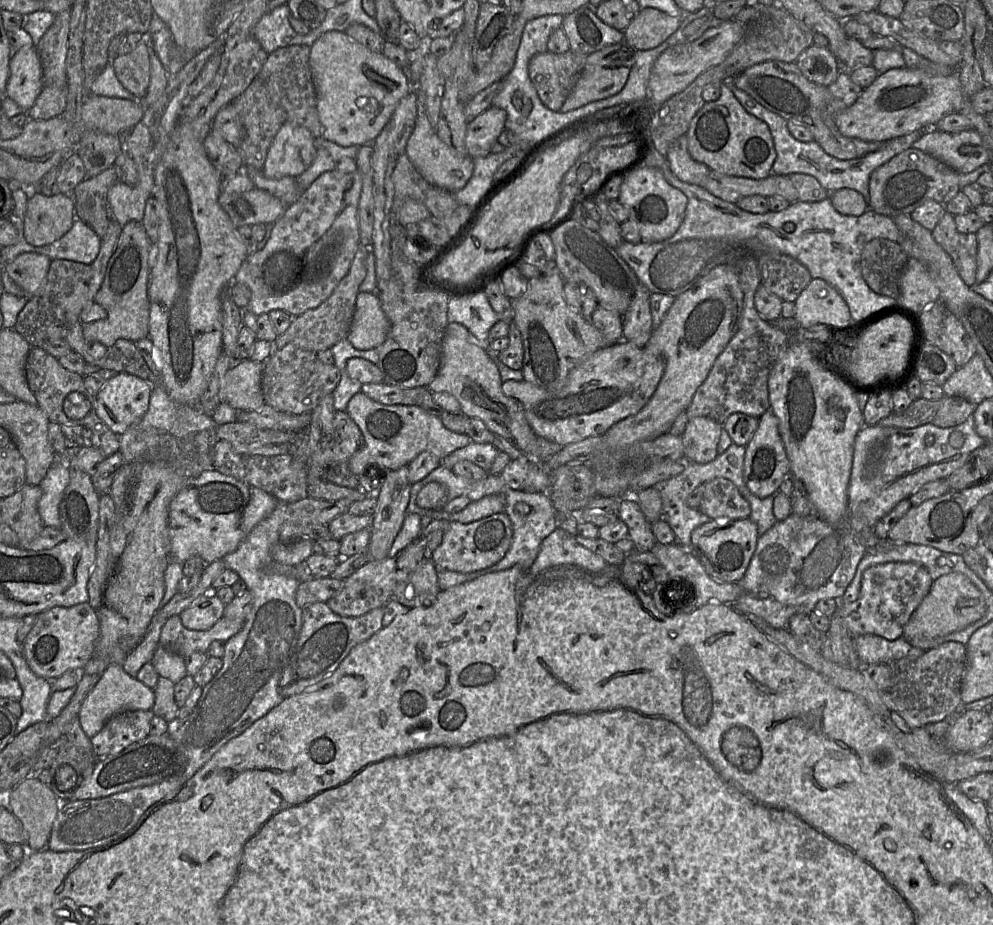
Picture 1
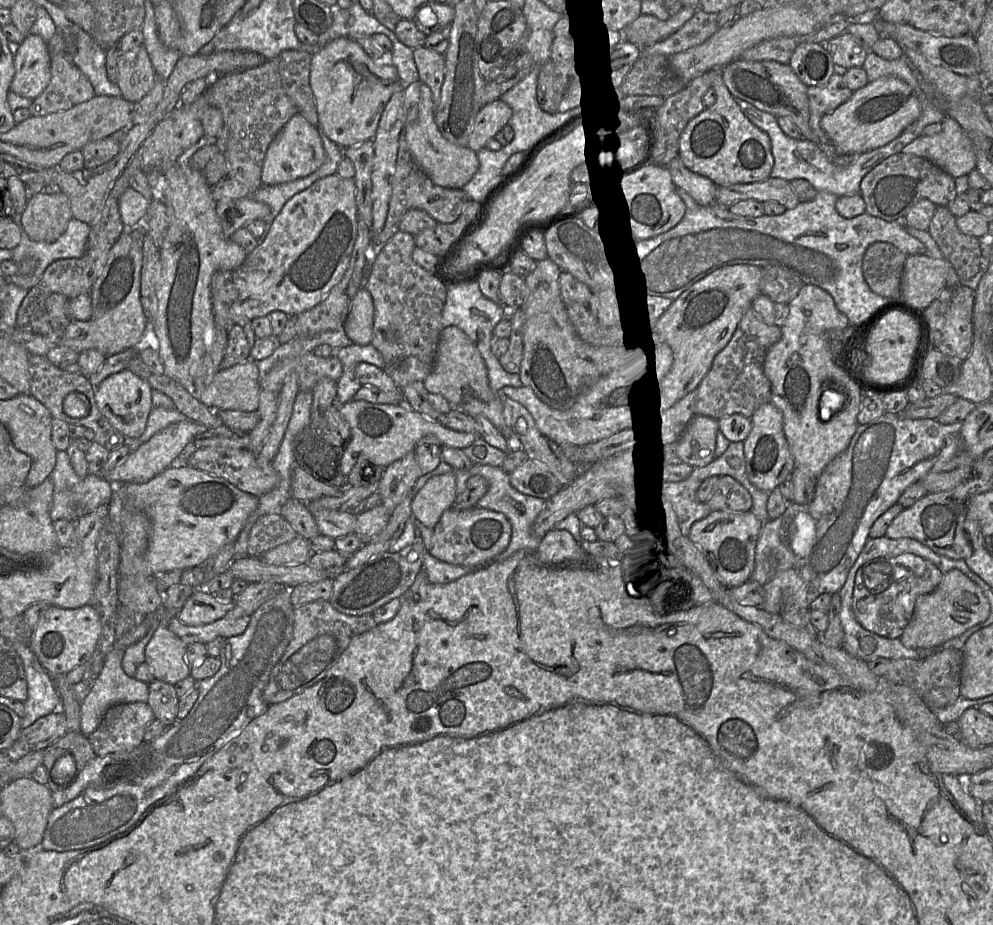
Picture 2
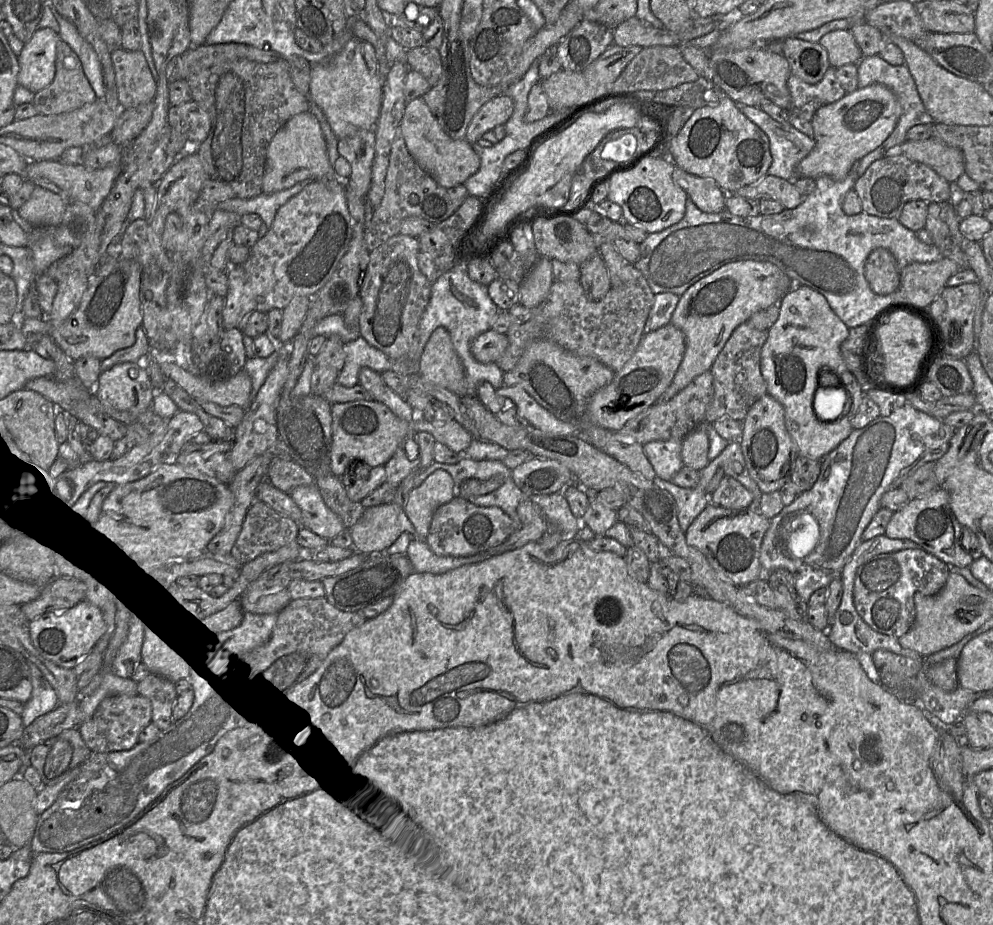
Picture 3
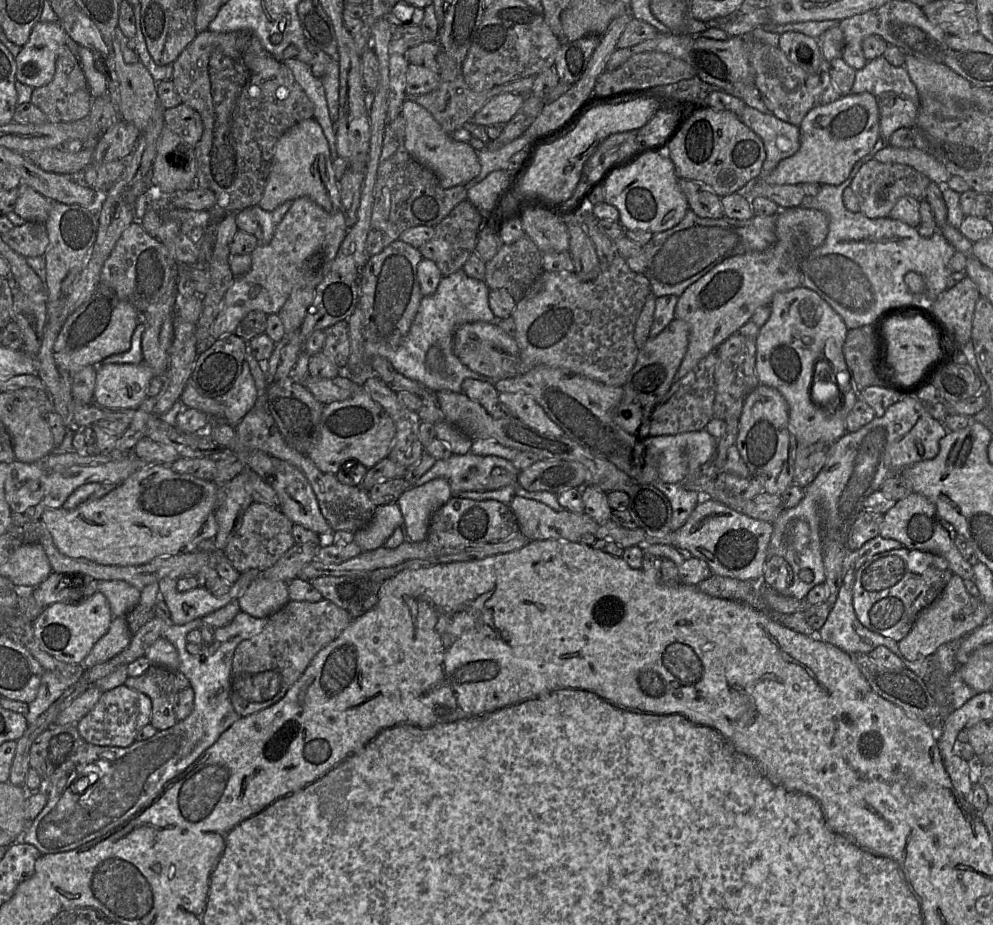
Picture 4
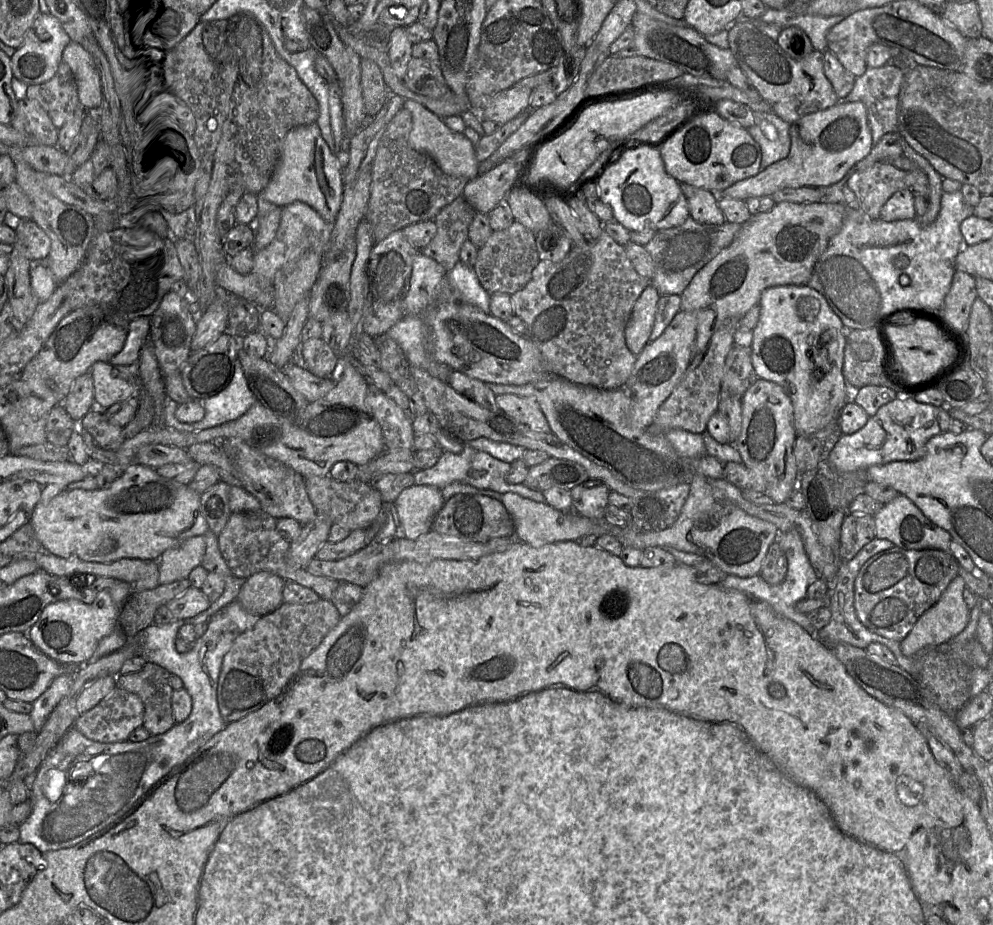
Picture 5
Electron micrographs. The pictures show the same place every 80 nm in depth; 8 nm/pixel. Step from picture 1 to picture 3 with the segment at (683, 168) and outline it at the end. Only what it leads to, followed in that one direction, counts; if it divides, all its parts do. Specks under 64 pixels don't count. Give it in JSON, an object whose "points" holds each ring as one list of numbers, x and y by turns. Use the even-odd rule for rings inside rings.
{"points":[[675,166,673,179,705,213,719,213,726,209,727,193,712,178,690,174]]}

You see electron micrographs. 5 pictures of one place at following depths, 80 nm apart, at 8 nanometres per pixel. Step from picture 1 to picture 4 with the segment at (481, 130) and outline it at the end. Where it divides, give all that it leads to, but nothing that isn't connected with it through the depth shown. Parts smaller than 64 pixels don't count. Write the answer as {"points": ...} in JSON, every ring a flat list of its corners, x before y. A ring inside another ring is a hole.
{"points":[[502,93,491,98,472,118,484,127,506,125,519,111,525,101,521,94]]}

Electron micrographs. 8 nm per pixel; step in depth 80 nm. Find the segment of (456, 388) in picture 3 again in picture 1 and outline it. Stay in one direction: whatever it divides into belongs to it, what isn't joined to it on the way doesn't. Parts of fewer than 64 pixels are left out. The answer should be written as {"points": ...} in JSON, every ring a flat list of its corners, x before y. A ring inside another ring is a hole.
{"points":[[456,322,448,323,442,339,438,373,426,388,432,393,446,392,453,395,460,403,463,415,481,420,493,434,505,438,530,460,539,460,538,436,528,424,521,403,504,395,501,384,494,359,478,344,466,327]]}

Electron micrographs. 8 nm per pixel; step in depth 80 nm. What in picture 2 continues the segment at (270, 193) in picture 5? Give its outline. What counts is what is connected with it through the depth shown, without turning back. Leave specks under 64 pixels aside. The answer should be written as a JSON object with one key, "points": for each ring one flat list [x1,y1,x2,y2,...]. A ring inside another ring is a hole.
{"points":[[297,113,279,130,267,149,261,172,262,185,278,185,308,176,324,163,325,158,318,128]]}

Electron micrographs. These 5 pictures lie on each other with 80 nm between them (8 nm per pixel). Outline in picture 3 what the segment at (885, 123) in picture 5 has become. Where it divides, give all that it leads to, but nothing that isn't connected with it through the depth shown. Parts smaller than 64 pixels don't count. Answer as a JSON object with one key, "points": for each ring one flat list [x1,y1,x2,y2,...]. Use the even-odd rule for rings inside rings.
{"points":[[879,55,863,57,858,63,858,89,863,89,872,84,881,84,895,95,900,105,900,115,897,124,889,137,874,151,868,153,863,158,858,160,858,178,865,173,865,171,874,161,883,158,888,149,896,145,903,144,906,141,906,134,910,128,921,124,932,124,934,122,920,99,915,81,906,64,901,66,893,66,887,63]]}

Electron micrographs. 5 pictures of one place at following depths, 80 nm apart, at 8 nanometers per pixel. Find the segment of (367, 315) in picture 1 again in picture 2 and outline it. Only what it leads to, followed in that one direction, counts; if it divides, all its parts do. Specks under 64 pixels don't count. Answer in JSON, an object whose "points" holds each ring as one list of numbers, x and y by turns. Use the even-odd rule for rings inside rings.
{"points":[[360,288,351,301,345,319,345,333,354,344,362,346,371,344,373,323,374,305,372,296,366,289]]}

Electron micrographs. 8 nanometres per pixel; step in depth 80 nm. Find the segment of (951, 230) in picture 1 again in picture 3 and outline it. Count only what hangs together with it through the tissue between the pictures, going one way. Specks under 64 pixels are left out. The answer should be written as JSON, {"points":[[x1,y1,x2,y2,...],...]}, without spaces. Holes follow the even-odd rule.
{"points":[[928,203,925,229,931,235,933,244,943,258,954,261,960,270,969,269,967,256,954,241,948,225,940,217,941,207,938,203]]}

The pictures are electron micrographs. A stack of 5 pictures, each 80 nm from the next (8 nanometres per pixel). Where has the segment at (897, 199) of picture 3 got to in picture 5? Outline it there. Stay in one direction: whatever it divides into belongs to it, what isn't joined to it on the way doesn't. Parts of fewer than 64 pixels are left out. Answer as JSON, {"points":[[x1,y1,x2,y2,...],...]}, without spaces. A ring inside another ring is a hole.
{"points":[[876,163,867,170,854,173,847,181,847,186,855,194,858,208,872,220,879,220,880,210,887,200,897,191,908,189,905,179,907,172,891,164]]}

